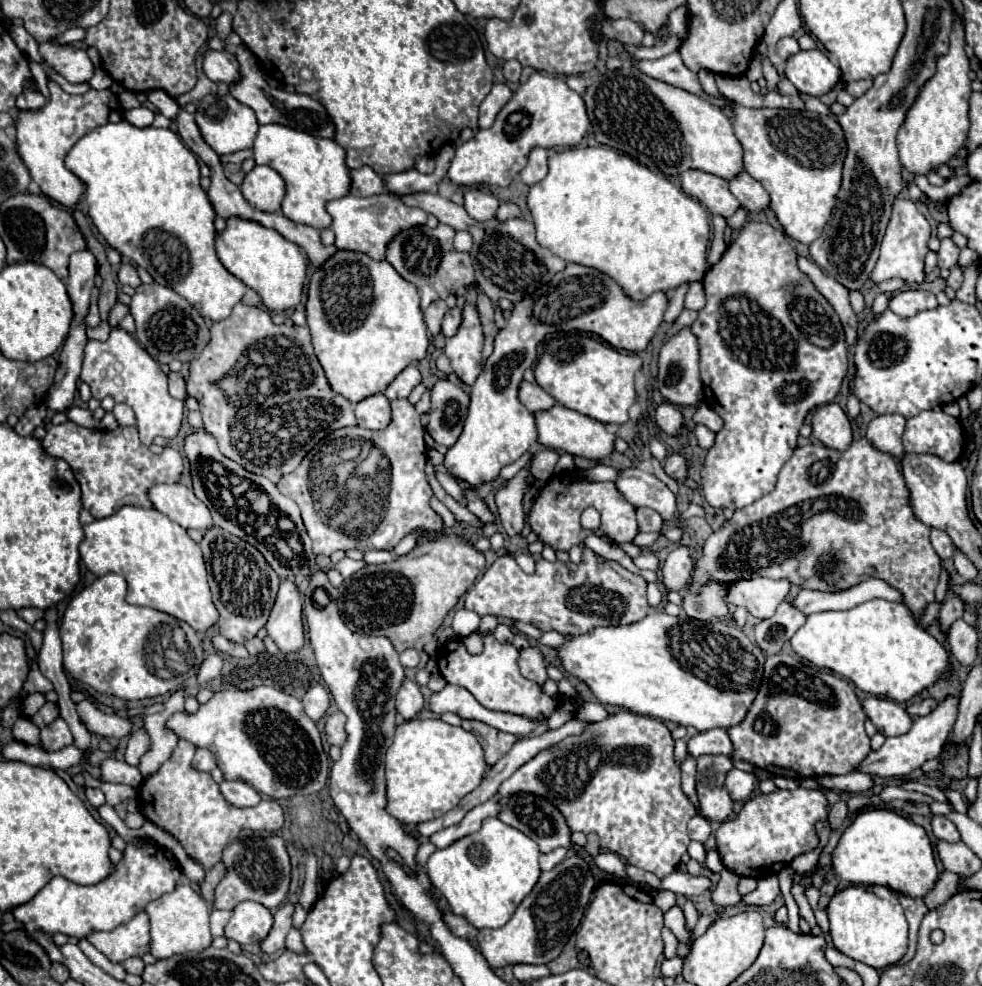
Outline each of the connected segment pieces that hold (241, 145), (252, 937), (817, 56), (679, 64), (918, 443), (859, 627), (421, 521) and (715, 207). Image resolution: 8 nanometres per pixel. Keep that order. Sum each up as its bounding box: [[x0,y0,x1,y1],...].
[[195,94,259,154],[225,900,273,946],[785,52,839,96],[637,50,733,118],[903,410,963,462],[791,598,953,702],[279,400,443,556],[679,170,739,218]]

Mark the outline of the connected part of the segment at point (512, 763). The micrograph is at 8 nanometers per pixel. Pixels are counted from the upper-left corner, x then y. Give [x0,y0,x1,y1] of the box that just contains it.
[417,720,587,836]

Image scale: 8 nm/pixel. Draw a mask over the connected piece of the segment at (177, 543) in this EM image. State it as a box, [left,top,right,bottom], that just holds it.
[79,506,219,632]

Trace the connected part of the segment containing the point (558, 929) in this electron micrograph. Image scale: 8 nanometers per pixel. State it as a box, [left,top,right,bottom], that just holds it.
[477,856,597,968]

